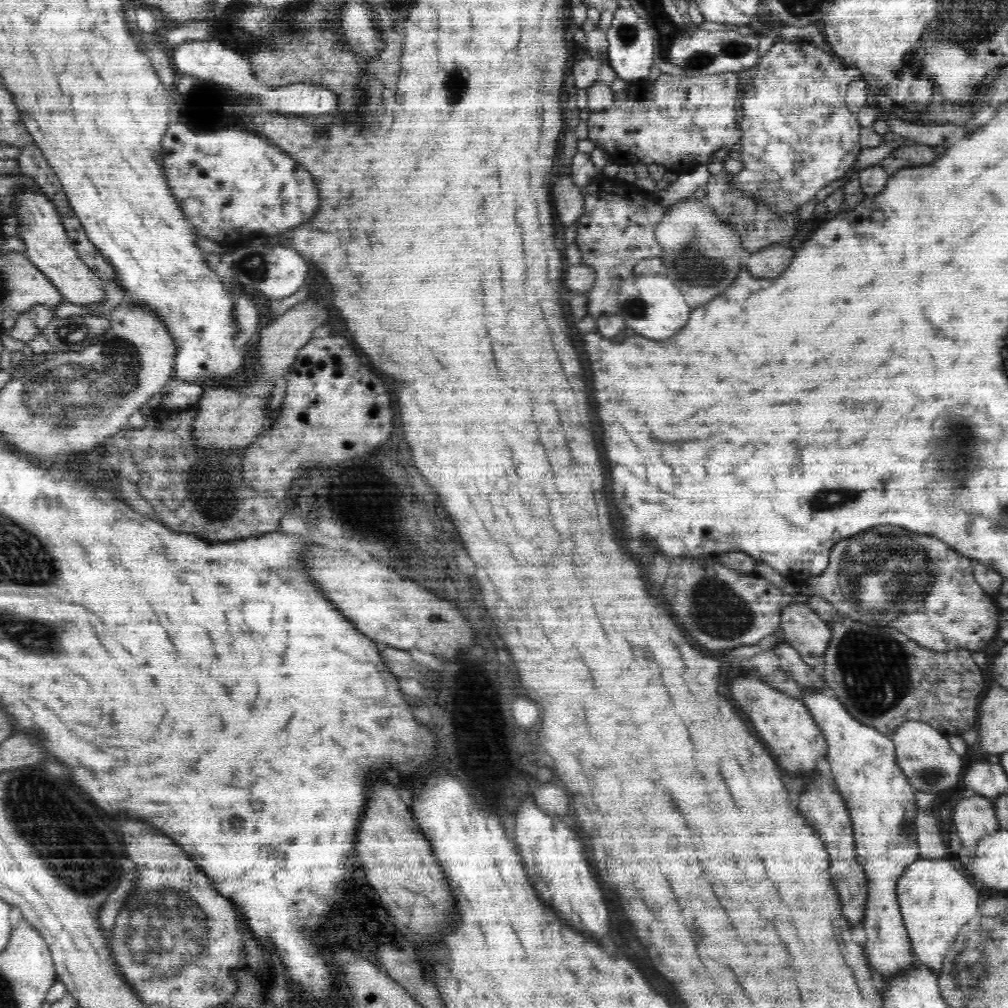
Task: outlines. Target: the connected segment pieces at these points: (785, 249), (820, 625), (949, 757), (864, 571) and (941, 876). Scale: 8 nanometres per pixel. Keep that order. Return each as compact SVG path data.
M787 242L771 244L751 253L746 260L745 269L756 278L778 278L778 274L790 266L794 254L794 249L790 249Z
M796 603L783 610L780 624L784 640L800 653L801 660L820 670L824 651L828 650L831 640L831 629L826 621L806 604Z
M904 722L891 735L895 746L897 765L908 777L908 782L918 794L924 792L942 792L952 789L960 776L963 776L966 765L948 744L947 736L924 722Z
M891 526L872 527L836 544L829 554L827 568L818 577L808 579L800 587L800 593L828 601L839 616L856 622L892 626L932 651L964 648L972 652L983 652L990 644L996 643L1000 608L1004 607L997 602L997 595L987 594L976 583L974 563L938 538L928 538L917 532L902 528L898 530Z
M950 856L945 860L921 858L908 865L897 882L897 899L911 939L911 950L922 966L935 973L940 970L948 946L956 942L962 926L978 912L978 898L978 890Z

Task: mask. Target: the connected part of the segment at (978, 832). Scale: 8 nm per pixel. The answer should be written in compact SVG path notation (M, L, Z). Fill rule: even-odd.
M969 794L953 803L954 812L946 822L949 821L956 826L958 838L966 850L974 850L982 836L1000 830L992 799Z

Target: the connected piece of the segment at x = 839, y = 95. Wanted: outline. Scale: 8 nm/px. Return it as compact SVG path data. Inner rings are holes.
M778 41L761 56L754 67L755 75L742 92L741 157L744 168L738 174L731 175L731 184L752 200L765 204L774 214L784 218L796 214L802 204L810 202L816 194L833 183L844 178L851 170L863 147L860 144L862 128L856 114L846 105L845 96L850 82L863 78L860 69L846 68L836 62L830 54L818 50L811 42L788 44Z

